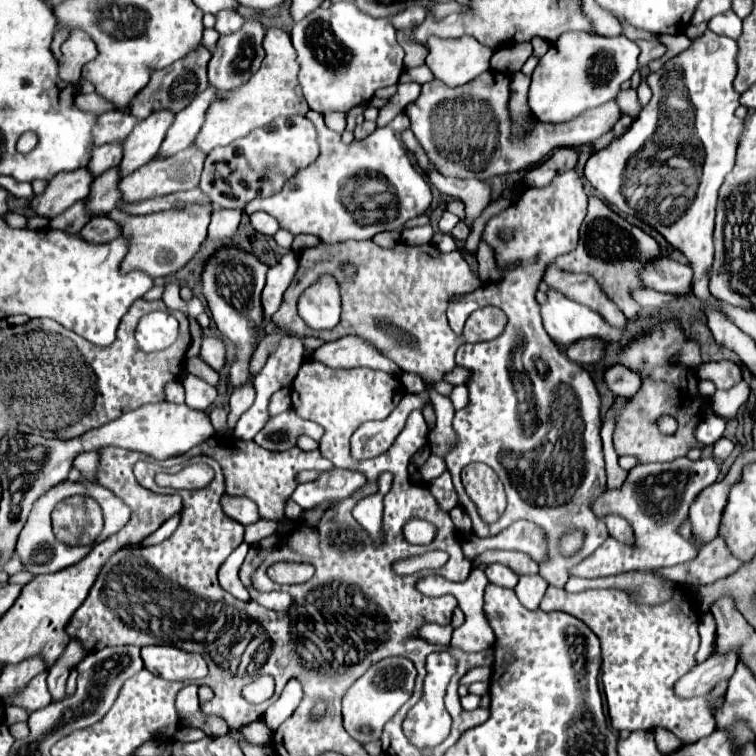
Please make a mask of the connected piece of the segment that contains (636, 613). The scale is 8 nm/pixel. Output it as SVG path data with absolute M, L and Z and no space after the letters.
M557 587L547 589L539 605L543 611L565 611L581 619L601 639L601 681L613 731L653 731L663 727L677 735L683 743L695 743L715 731L715 719L709 713L709 703L725 693L727 681L705 697L679 699L673 693L675 681L697 665L699 615L695 609L683 609L687 599L686 591L677 590L677 595L669 603L651 609L649 605L631 603L629 593L619 589L597 589L581 594Z

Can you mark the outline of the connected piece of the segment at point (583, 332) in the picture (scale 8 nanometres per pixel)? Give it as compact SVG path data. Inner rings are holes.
M549 289L547 297L547 303L541 307L541 317L543 327L553 343L569 345L589 337L603 337L611 343L621 339L621 331L605 323L605 319L601 319L601 315L597 315L593 309L575 305L575 301L569 301L555 289Z

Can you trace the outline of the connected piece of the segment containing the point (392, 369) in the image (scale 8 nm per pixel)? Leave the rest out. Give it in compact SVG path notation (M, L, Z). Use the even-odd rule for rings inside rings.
M343 337L331 343L323 343L319 349L315 349L313 359L333 369L369 367L369 369L385 371L393 377L401 375L401 369L397 369L393 361L389 361L385 355L373 349L373 345L361 341L359 337Z

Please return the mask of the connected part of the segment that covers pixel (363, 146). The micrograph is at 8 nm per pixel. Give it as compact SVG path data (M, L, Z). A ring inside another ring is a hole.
M309 111L307 119L317 129L319 157L299 169L279 193L253 199L245 207L249 215L265 211L279 221L281 229L293 235L307 233L319 237L323 243L341 243L349 239L373 239L373 235L383 231L399 231L409 219L427 211L431 189L425 177L415 171L403 143L397 139L409 127L405 113L399 113L387 127L377 127L369 137L355 139L349 145L325 127L319 113Z

